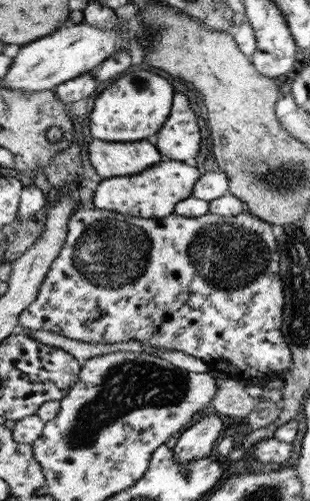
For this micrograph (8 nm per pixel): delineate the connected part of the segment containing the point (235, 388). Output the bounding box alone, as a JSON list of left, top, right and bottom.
[215,379,260,418]

